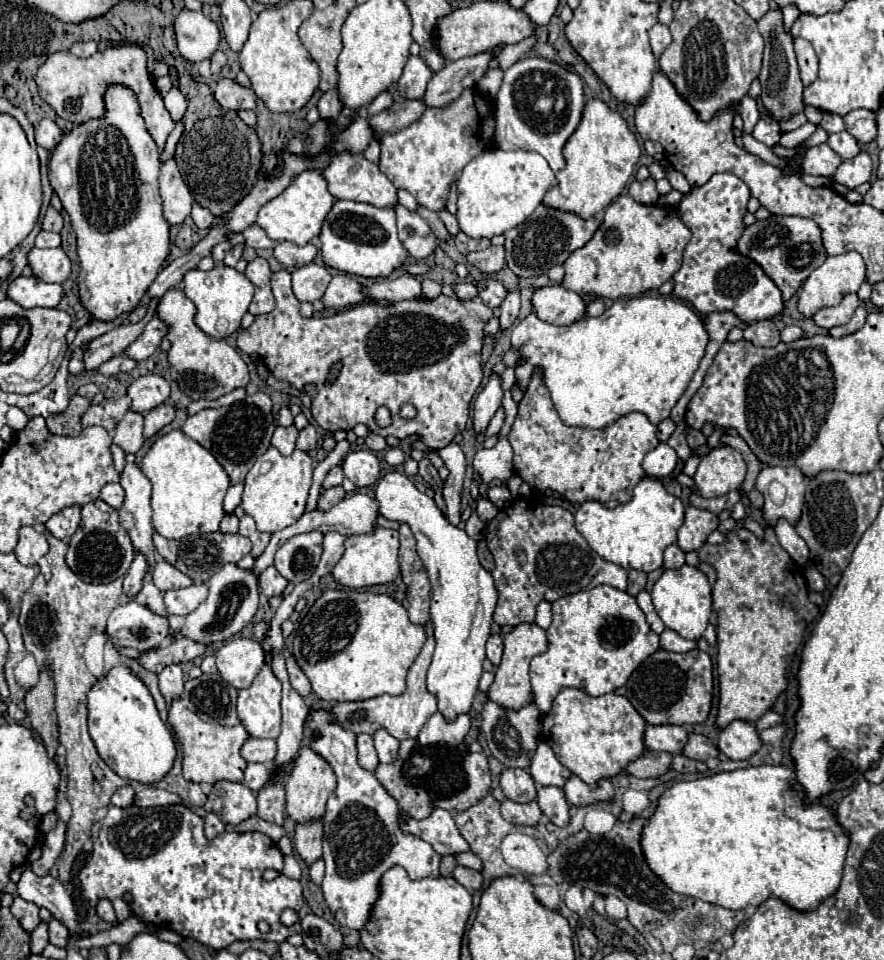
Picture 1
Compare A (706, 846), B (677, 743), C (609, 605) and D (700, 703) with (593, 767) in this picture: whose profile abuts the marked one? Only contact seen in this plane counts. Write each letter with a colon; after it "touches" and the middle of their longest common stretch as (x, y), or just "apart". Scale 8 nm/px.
A: apart
B: touches (642, 738)
C: touches (577, 689)
D: touches (636, 710)

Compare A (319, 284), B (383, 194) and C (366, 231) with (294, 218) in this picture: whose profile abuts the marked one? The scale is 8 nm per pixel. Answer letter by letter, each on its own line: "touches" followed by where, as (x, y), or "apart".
A: apart
B: touches (327, 185)
C: touches (325, 217)

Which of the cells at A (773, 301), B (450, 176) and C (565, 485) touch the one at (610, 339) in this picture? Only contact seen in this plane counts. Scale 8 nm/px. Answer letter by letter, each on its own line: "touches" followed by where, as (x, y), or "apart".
A: touches (687, 303)
B: apart
C: touches (577, 426)

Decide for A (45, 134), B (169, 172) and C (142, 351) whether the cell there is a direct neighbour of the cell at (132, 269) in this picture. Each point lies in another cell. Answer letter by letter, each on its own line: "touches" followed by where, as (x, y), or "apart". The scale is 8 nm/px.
A: touches (58, 143)
B: touches (160, 196)
C: apart

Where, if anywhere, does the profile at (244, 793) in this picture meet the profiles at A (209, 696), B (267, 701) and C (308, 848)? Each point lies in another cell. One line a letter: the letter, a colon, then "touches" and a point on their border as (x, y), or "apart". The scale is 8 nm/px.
A: touches (226, 780)
B: apart
C: apart

